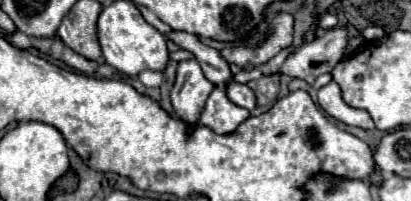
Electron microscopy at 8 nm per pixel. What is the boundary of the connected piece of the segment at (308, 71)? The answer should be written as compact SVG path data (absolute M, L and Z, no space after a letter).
M346 26L326 30L322 36L314 38L312 42L304 44L298 52L288 56L280 72L292 78L302 78L308 84L314 84L314 80L320 74L332 72L332 68L344 58L348 42L350 36Z

